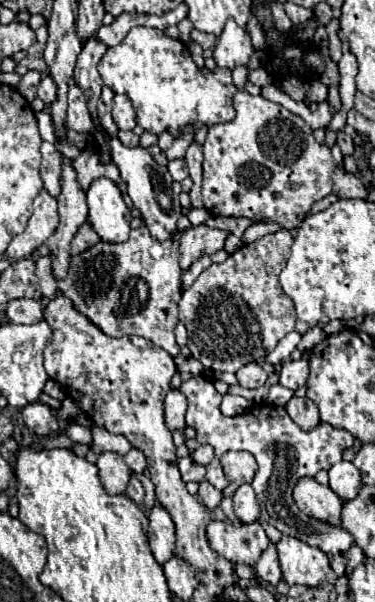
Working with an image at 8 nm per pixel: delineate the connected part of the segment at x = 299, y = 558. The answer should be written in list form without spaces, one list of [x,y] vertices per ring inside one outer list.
[[[283,536],[281,542],[277,542],[279,562],[283,580],[303,586],[319,586],[325,578],[329,568],[329,558],[319,548],[313,548],[293,536]]]

